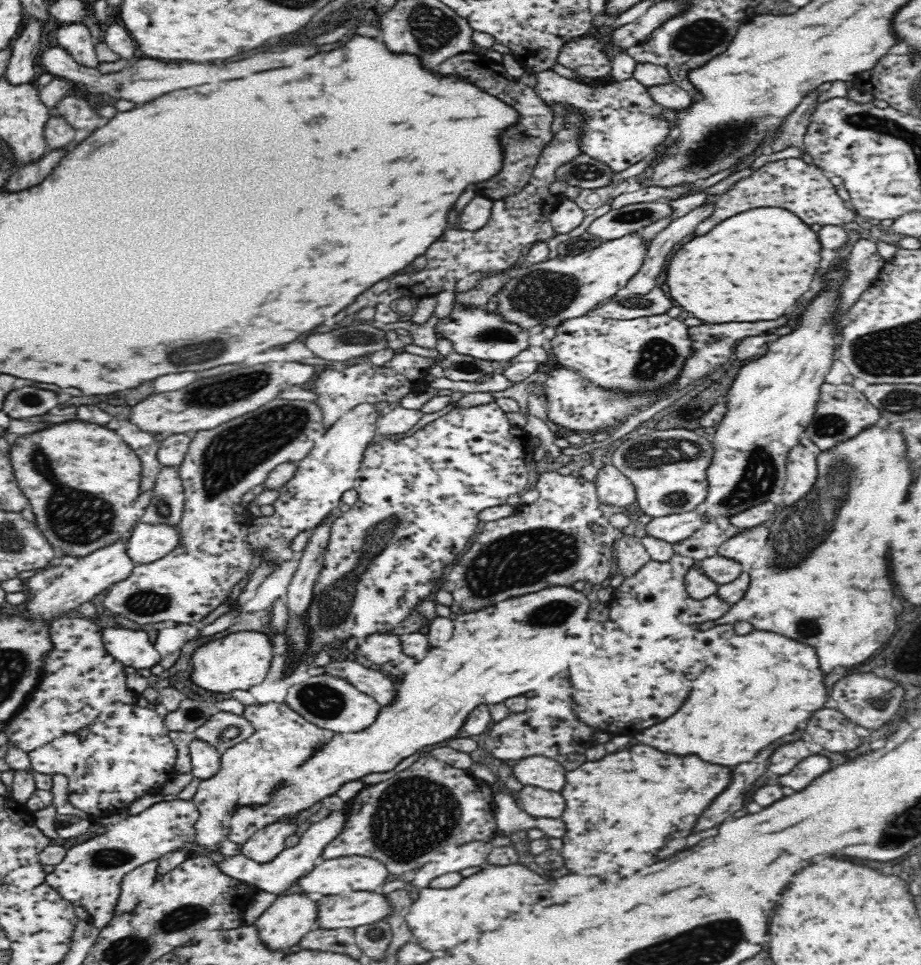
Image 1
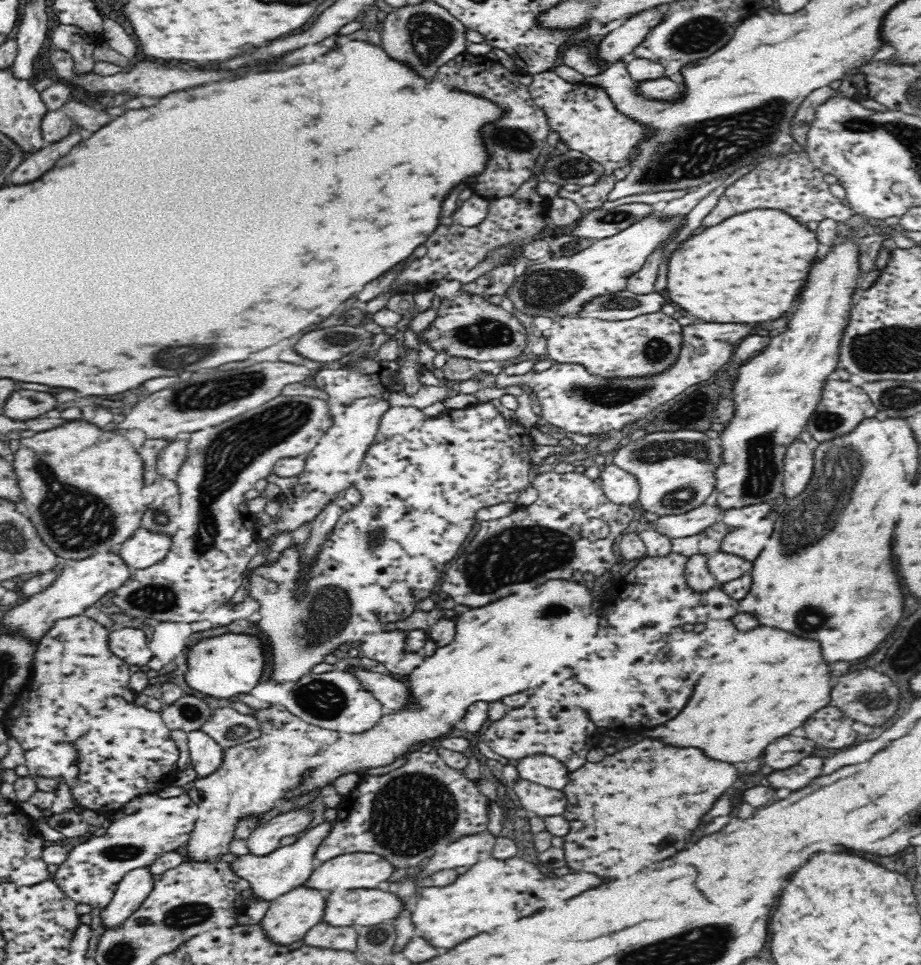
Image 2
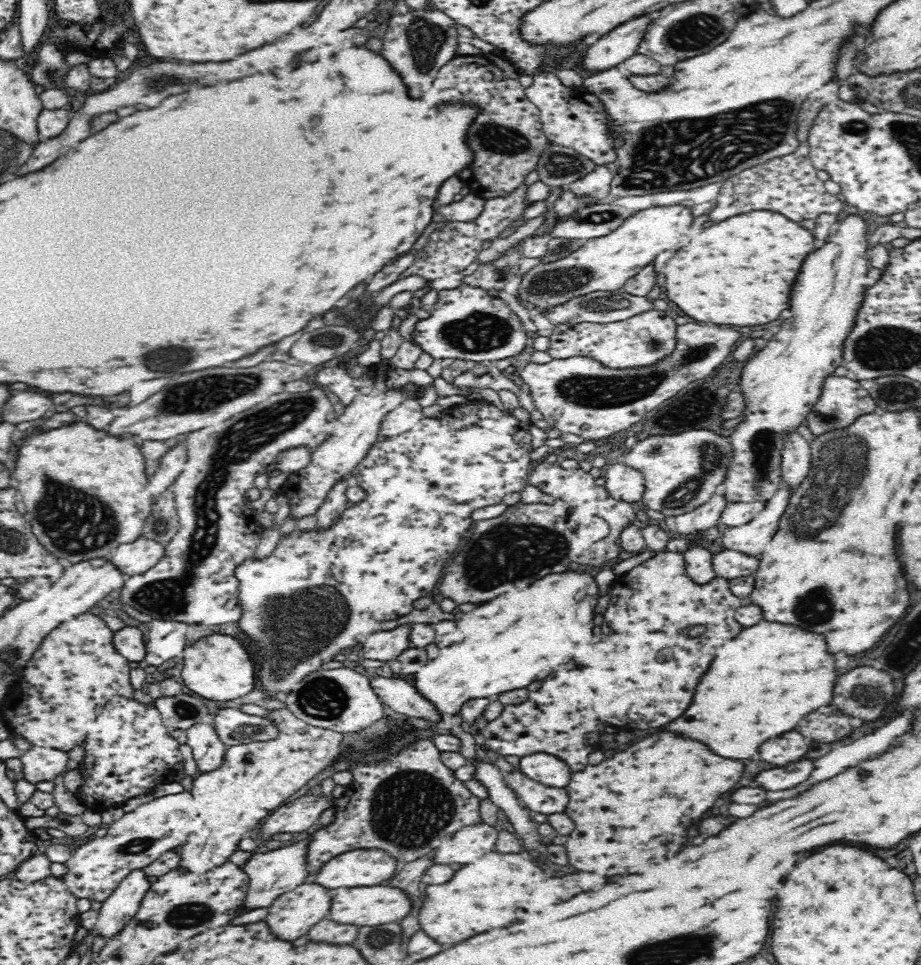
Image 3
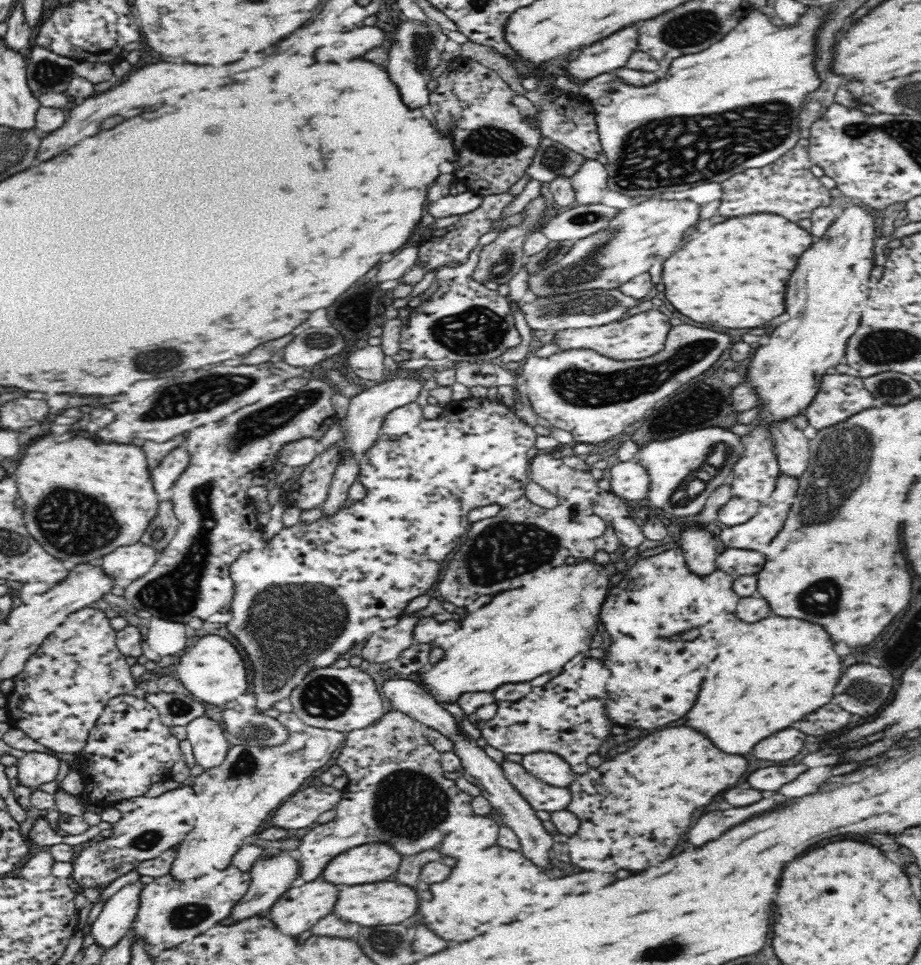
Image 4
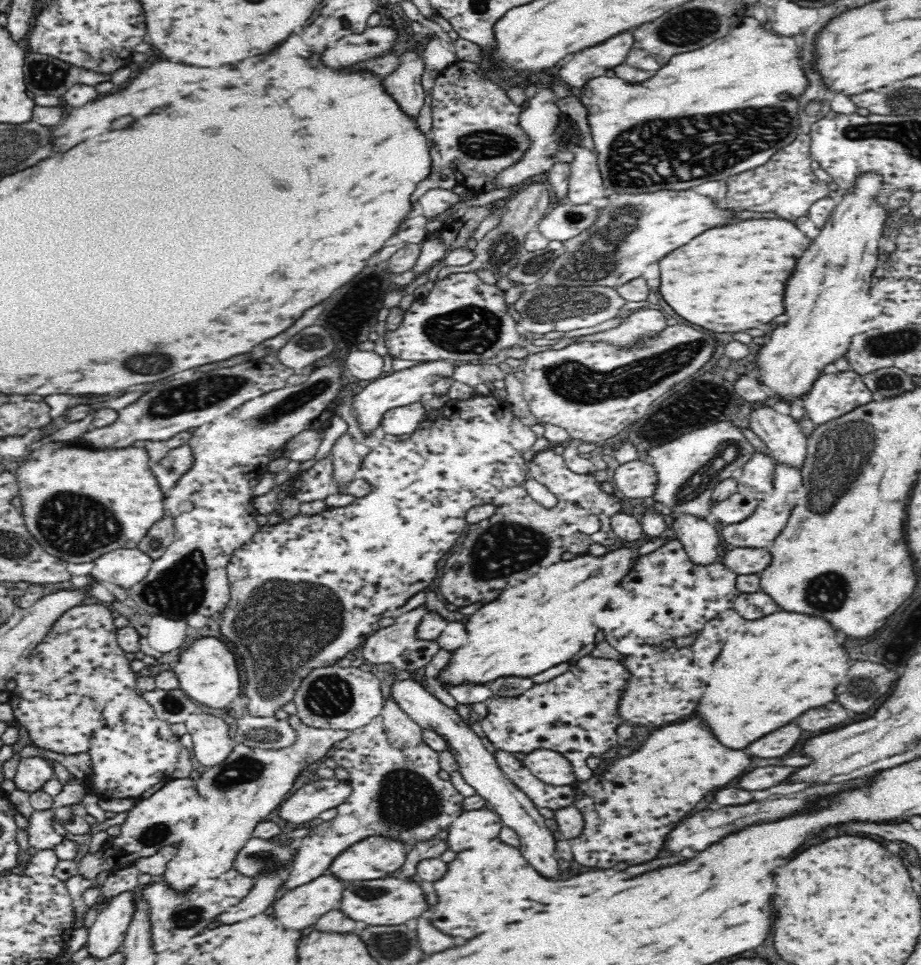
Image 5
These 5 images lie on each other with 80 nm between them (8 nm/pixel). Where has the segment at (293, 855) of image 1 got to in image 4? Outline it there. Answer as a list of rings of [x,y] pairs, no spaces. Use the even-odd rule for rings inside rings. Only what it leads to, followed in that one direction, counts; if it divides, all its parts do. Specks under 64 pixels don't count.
[[[285,851],[260,859],[249,872],[251,883],[247,893],[232,908],[230,919],[242,921],[268,915],[270,908],[298,878],[298,860]]]

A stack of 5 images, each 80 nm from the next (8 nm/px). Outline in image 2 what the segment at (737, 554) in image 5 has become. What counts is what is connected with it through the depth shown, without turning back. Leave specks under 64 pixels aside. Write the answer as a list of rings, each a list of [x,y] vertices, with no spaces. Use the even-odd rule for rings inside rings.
[[[718,550],[708,557],[708,569],[715,576],[718,583],[727,583],[750,575],[754,562],[750,562],[736,554]]]

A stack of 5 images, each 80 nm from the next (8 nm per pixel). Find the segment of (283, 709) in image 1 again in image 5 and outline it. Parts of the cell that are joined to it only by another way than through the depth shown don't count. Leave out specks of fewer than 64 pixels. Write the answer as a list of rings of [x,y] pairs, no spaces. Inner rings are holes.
[[[290,715],[287,721],[297,732],[294,744],[281,749],[261,749],[235,744],[226,760],[220,764],[205,767],[203,773],[197,775],[197,791],[202,797],[202,812],[198,815],[186,838],[176,844],[177,854],[166,864],[166,870],[160,877],[170,889],[184,894],[192,886],[196,886],[202,878],[206,878],[206,874],[220,876],[222,872],[232,869],[238,851],[252,837],[254,826],[260,820],[264,820],[268,813],[278,810],[278,807],[288,797],[287,794],[290,792],[294,780],[298,778],[298,774],[302,772],[302,768],[320,760],[334,744],[344,740],[349,734],[349,731],[344,730],[312,728],[310,725],[305,725],[298,715]]]

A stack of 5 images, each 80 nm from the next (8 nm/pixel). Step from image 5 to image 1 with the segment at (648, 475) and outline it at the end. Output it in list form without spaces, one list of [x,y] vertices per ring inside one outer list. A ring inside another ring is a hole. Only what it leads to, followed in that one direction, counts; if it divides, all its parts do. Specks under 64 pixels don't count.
[[[613,465],[600,468],[594,482],[598,499],[602,504],[626,507],[637,500],[636,488],[632,485],[632,480]]]

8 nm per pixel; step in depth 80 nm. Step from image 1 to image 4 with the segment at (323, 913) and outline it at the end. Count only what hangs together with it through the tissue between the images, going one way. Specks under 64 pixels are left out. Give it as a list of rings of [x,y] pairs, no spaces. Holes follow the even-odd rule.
[[[380,882],[356,884],[352,886],[340,885],[338,900],[334,905],[334,912],[348,920],[358,922],[362,926],[388,926],[388,924],[400,924],[406,918],[414,916],[419,908],[418,896],[410,886],[398,884],[398,882]]]

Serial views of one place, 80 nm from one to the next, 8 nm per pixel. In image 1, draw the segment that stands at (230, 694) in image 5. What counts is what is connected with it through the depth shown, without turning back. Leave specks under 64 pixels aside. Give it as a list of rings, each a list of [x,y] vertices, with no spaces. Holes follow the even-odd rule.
[[[254,631],[234,632],[210,640],[193,651],[190,658],[193,666],[190,680],[199,688],[214,694],[248,690],[266,678],[266,671],[274,658],[272,647],[272,636]]]

